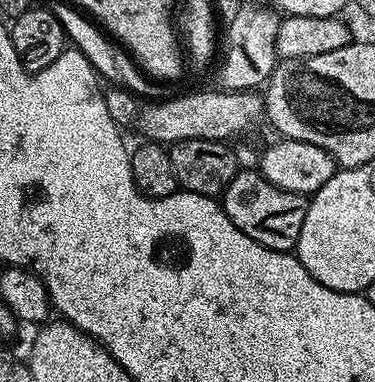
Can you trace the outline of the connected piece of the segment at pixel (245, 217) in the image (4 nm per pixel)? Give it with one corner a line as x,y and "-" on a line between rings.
255,168
244,169
232,176
232,181
224,188
222,204
226,215
250,239
262,243
262,247
292,251
296,248
296,240
302,231
302,223
306,219
309,198
302,193
286,191
282,187
274,187

